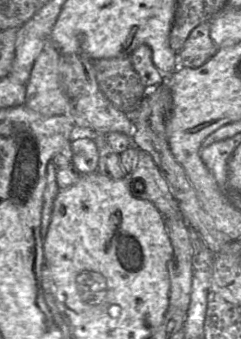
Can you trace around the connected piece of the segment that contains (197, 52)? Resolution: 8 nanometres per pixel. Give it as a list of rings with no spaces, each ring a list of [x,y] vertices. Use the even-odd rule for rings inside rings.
[[[210,20],[195,27],[178,53],[179,67],[197,68],[207,62],[218,50],[210,37]]]

